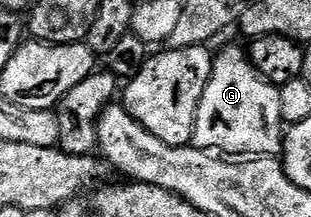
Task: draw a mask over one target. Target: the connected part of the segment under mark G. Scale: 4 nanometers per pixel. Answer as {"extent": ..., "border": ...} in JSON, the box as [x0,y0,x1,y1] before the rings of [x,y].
{"extent":[193,45,284,155],"border":[[[230,45],[227,49],[217,50],[214,70],[208,79],[208,87],[200,99],[196,115],[193,144],[199,149],[217,151],[222,155],[278,155],[284,140],[284,122],[280,115],[279,86],[259,77],[258,72],[248,60],[245,48]]]}

